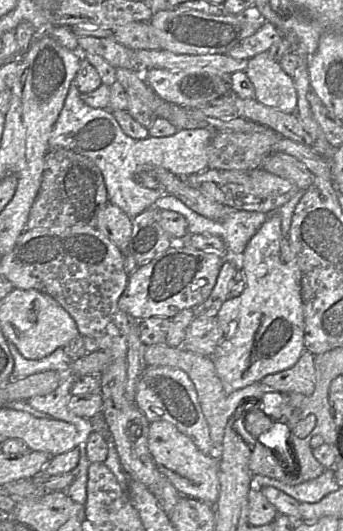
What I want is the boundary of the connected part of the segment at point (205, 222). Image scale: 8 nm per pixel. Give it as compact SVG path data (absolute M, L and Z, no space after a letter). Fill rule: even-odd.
M165 195L154 202L159 210L177 212L187 220L188 234L208 234L220 237L229 256L240 257L249 241L259 231L267 215L256 211L235 209L221 220L212 220L190 209L179 199Z

